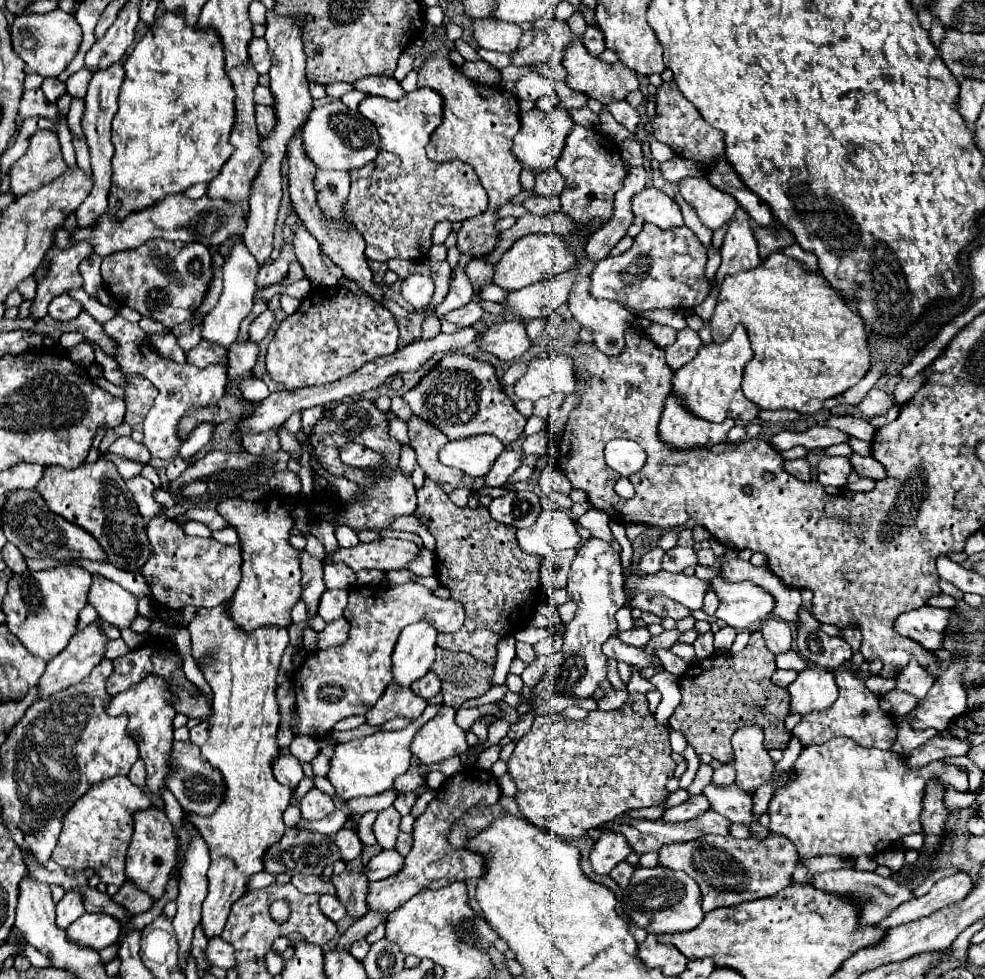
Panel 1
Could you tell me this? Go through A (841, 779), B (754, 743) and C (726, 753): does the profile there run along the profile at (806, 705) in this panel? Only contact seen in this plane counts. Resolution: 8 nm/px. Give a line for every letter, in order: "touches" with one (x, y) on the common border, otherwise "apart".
A: apart
B: apart
C: touches (789, 700)

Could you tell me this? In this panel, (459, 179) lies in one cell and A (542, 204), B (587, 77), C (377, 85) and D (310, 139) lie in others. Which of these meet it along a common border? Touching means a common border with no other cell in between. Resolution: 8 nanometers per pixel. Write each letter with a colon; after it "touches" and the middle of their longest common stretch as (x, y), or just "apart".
A: apart
B: apart
C: touches (387, 96)
D: touches (378, 145)

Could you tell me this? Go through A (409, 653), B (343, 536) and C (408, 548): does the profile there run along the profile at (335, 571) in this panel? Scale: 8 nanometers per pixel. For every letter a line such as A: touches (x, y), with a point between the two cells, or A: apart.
A: apart
B: apart
C: touches (342, 562)

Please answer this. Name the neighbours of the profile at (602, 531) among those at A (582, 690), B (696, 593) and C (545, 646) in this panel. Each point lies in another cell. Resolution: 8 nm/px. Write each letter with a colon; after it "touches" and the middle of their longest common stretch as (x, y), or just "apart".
A: touches (600, 538)
B: touches (611, 530)
C: apart

